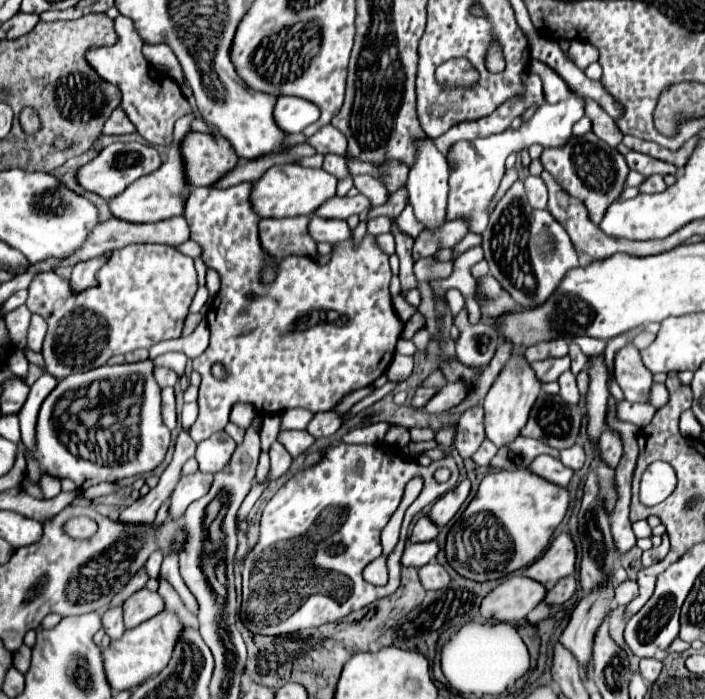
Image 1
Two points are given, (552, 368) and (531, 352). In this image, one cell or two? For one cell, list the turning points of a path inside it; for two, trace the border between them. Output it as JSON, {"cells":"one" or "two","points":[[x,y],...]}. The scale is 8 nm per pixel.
{"cells":"two","points":[[531,363],[535,363],[544,359],[566,356],[568,354]]}

